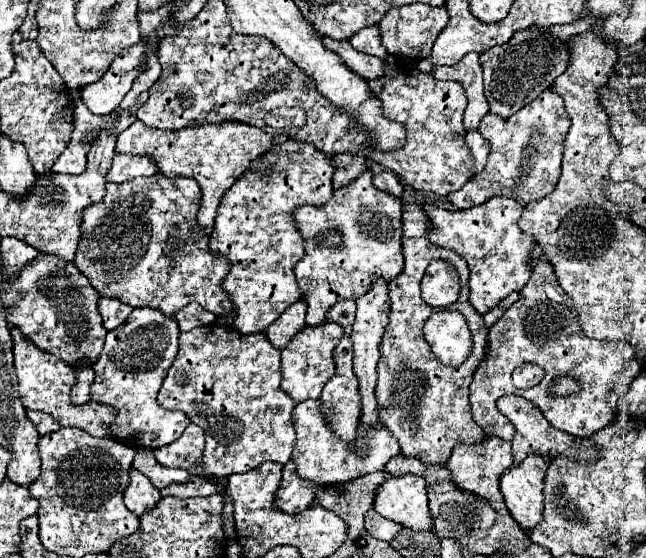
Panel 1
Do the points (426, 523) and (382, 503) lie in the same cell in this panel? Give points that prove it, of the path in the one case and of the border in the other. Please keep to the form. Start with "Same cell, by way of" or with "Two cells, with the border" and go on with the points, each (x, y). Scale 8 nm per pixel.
Same cell, by way of (415, 520)

